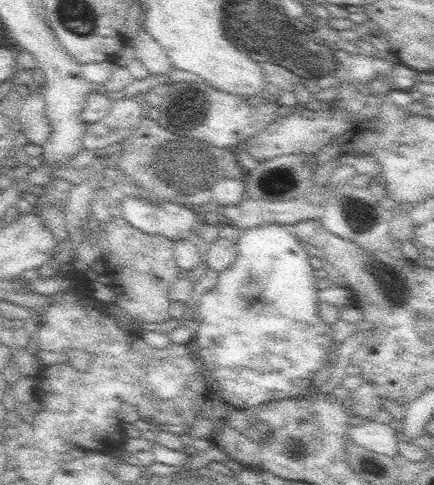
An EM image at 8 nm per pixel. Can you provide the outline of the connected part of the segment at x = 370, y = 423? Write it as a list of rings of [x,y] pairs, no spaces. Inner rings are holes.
[[[378,419],[365,420],[350,428],[348,435],[357,445],[366,447],[372,452],[395,458],[399,453],[398,444],[402,437],[390,424],[383,424]]]

